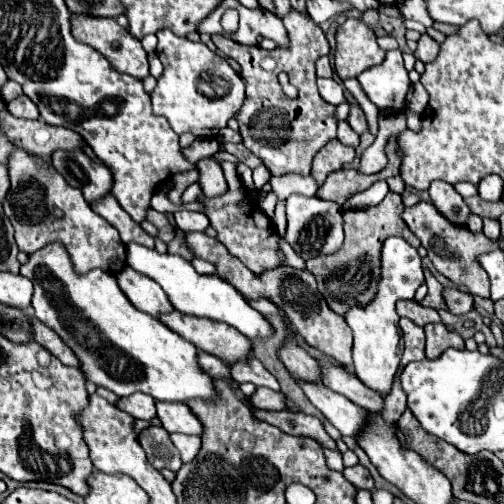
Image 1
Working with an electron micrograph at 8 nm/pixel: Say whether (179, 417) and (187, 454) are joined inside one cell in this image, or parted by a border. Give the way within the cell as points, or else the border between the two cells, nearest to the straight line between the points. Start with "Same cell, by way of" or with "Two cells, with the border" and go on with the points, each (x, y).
Two cells, with the border (170, 434), (182, 433), (201, 437)

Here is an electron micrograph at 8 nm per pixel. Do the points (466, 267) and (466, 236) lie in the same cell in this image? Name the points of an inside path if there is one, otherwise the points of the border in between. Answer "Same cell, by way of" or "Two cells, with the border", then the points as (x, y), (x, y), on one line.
Same cell, by way of (467, 252)

